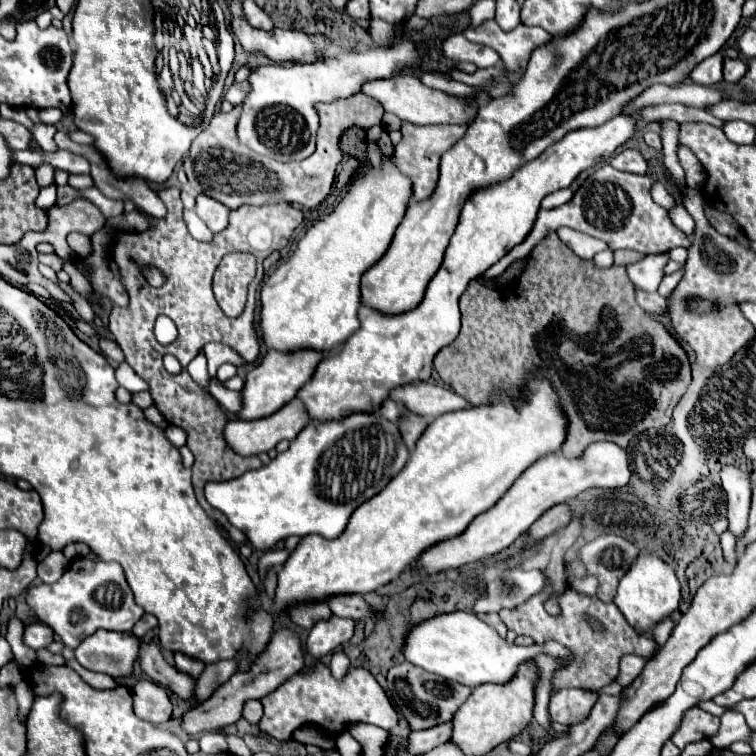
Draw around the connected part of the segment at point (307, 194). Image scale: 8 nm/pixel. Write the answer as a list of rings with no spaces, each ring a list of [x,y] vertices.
[[[356,92],[344,100],[322,104],[320,114],[320,128],[316,140],[316,152],[300,162],[276,162],[266,156],[256,156],[256,152],[248,150],[246,146],[238,146],[236,138],[236,120],[240,114],[240,106],[232,108],[230,112],[216,112],[208,128],[192,142],[190,154],[184,160],[184,170],[188,176],[190,186],[214,200],[222,202],[228,208],[238,208],[242,204],[276,204],[276,202],[290,202],[300,204],[306,208],[316,208],[330,192],[334,182],[334,172],[338,162],[342,160],[342,152],[338,148],[340,134],[350,128],[370,128],[374,124],[382,124],[384,108],[374,98],[366,96],[364,92]]]

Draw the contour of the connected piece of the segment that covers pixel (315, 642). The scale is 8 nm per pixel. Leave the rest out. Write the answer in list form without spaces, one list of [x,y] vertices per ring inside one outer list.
[[[332,616],[326,622],[318,622],[306,640],[306,652],[320,660],[328,654],[332,654],[336,648],[346,644],[354,634],[354,622],[348,618],[336,618]]]

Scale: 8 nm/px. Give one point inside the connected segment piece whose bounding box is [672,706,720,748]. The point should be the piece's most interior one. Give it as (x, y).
(697, 725)

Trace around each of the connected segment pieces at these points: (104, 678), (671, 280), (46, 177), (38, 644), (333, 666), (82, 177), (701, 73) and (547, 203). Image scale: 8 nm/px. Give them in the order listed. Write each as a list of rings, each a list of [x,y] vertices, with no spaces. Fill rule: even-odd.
[[[76,658],[66,660],[66,664],[68,664],[72,670],[76,670],[76,672],[84,678],[84,682],[88,682],[88,684],[94,686],[94,688],[114,688],[114,686],[116,686],[116,680],[114,680],[114,678],[110,678],[108,674],[98,674],[98,672],[86,670],[84,666],[78,664]]]
[[[678,270],[678,272],[674,272],[674,274],[664,276],[664,280],[660,282],[658,294],[660,294],[660,296],[664,296],[664,298],[668,298],[668,296],[672,294],[672,290],[676,288],[676,284],[680,282],[680,278],[682,278],[682,270]]]
[[[40,164],[40,166],[36,166],[36,178],[38,178],[38,184],[40,186],[48,186],[50,182],[54,182],[54,178],[52,178],[52,166],[50,164]]]
[[[36,622],[36,624],[26,624],[24,626],[24,634],[22,634],[22,640],[28,648],[32,650],[38,650],[38,648],[46,648],[52,640],[54,640],[54,632],[50,626],[42,624],[42,622]]]
[[[334,652],[332,656],[332,662],[330,662],[330,672],[336,680],[344,680],[344,676],[348,674],[350,670],[350,662],[348,662],[348,656],[344,652]]]
[[[72,174],[72,176],[68,178],[68,184],[70,184],[72,188],[78,188],[78,190],[84,190],[84,188],[94,186],[94,182],[92,182],[92,178],[90,178],[88,174]]]
[[[718,52],[716,56],[710,56],[704,62],[700,62],[690,72],[690,78],[698,84],[704,84],[704,86],[718,84],[722,80],[722,62],[724,62],[724,52]]]
[[[570,188],[560,190],[560,192],[554,192],[554,194],[550,194],[550,196],[546,196],[546,198],[542,200],[542,208],[558,208],[558,206],[566,204],[572,196],[574,196],[574,192],[572,192]]]

